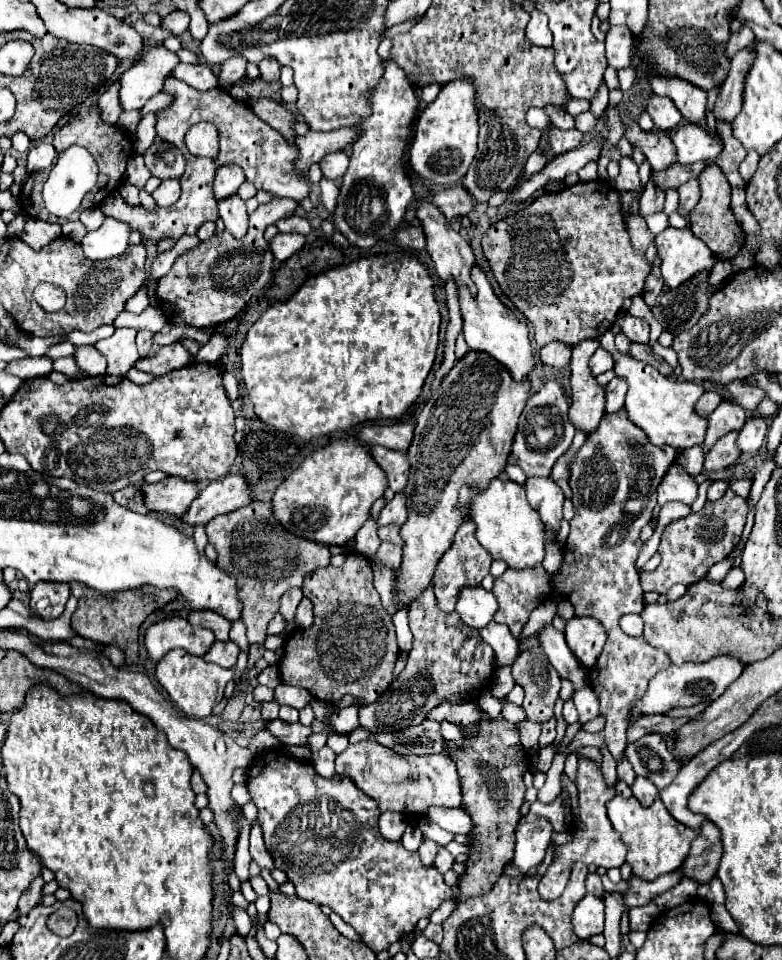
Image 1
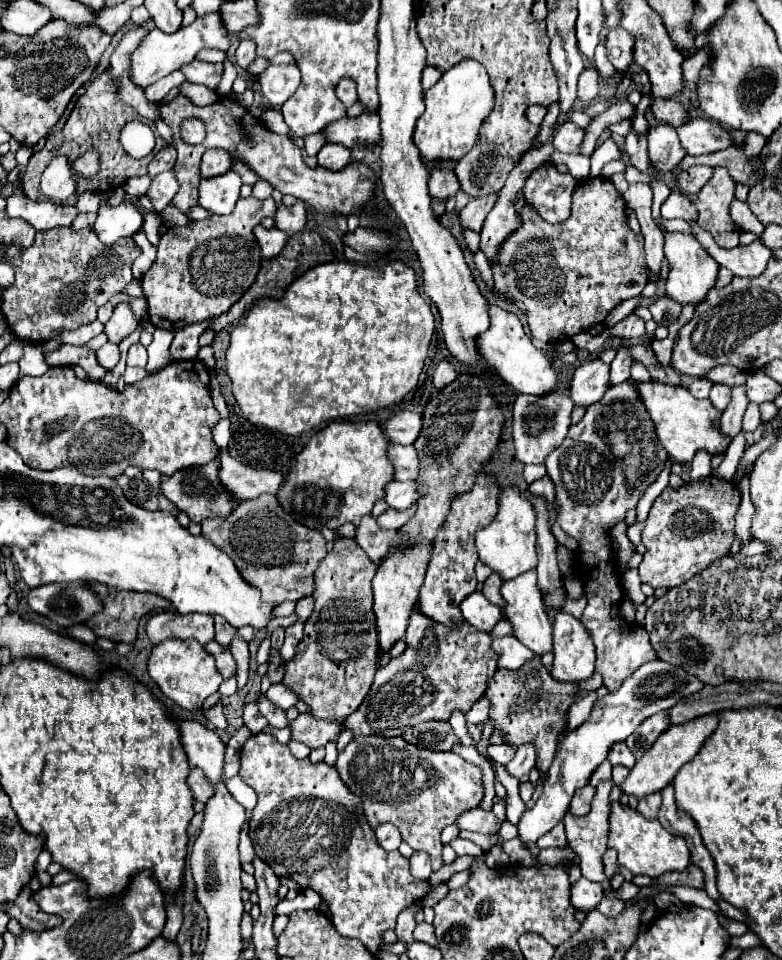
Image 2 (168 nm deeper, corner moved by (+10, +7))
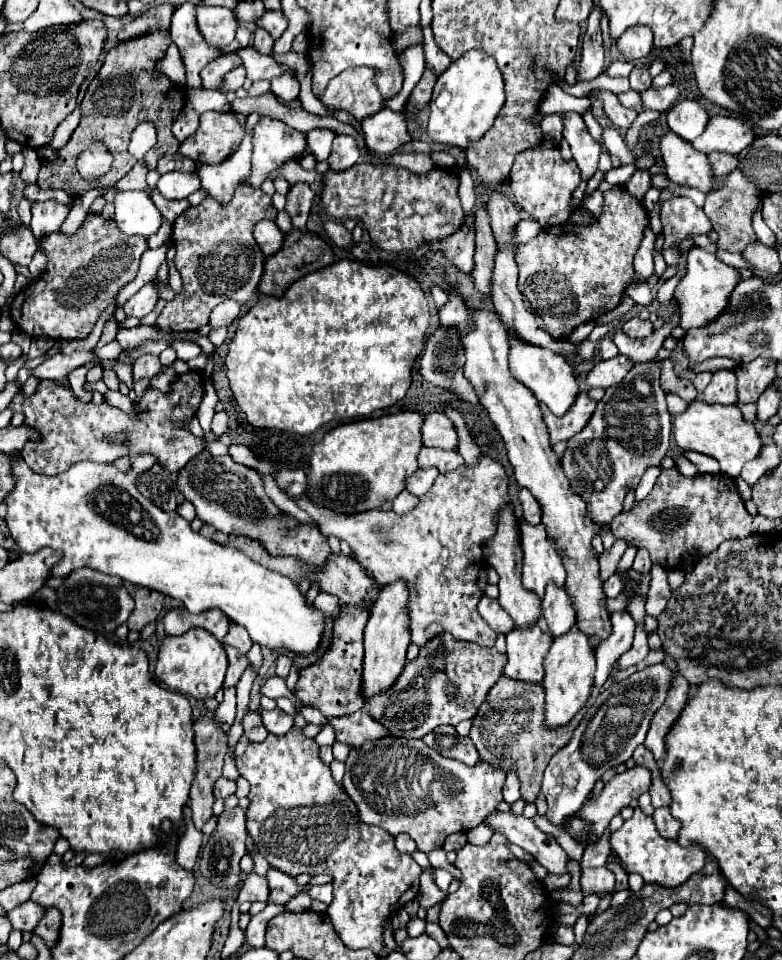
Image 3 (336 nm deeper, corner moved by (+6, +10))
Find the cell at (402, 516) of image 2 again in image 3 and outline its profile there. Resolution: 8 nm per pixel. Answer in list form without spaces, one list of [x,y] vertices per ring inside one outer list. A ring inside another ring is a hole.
[[[404,490],[404,492],[394,500],[394,512],[400,514],[400,516],[402,516],[402,514],[408,514],[416,504],[418,504],[418,498],[416,498],[414,494],[410,494],[408,490]]]

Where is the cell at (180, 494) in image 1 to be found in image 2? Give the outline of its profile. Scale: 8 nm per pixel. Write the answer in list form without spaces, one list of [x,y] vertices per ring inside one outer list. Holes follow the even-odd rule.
[[[212,461],[208,465],[200,465],[200,467],[188,467],[188,469],[182,469],[174,475],[162,475],[160,477],[160,493],[172,501],[180,511],[184,511],[194,523],[200,523],[202,519],[206,517],[214,517],[214,515],[220,515],[220,517],[226,517],[232,507],[236,505],[234,501],[230,501],[232,497],[224,493],[218,477],[216,477],[216,471],[218,471],[218,461]]]

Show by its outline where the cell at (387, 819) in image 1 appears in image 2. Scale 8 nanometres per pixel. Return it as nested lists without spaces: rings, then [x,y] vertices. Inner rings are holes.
[[[388,823],[378,825],[378,829],[376,829],[374,833],[376,833],[378,843],[380,843],[386,851],[394,851],[394,849],[398,849],[398,845],[400,845],[400,841],[402,841],[398,829],[396,829],[394,825],[388,825]]]

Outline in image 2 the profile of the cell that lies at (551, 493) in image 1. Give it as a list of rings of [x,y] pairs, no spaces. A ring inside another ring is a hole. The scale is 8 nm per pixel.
[[[528,495],[530,503],[536,511],[536,535],[538,535],[538,587],[546,593],[544,603],[546,607],[560,607],[566,599],[562,591],[562,577],[556,565],[556,539],[550,533],[550,511],[546,497]]]

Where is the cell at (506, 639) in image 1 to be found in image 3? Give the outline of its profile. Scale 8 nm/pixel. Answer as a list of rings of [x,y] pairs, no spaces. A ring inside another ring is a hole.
[[[538,626],[526,630],[514,628],[506,634],[508,664],[504,674],[514,680],[542,684],[544,680],[544,656],[552,646],[552,638]]]

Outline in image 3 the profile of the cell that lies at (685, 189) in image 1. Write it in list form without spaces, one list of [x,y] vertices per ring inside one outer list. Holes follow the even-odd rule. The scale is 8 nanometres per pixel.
[[[710,154],[710,164],[716,176],[728,176],[732,170],[738,168],[738,156],[736,154]]]

